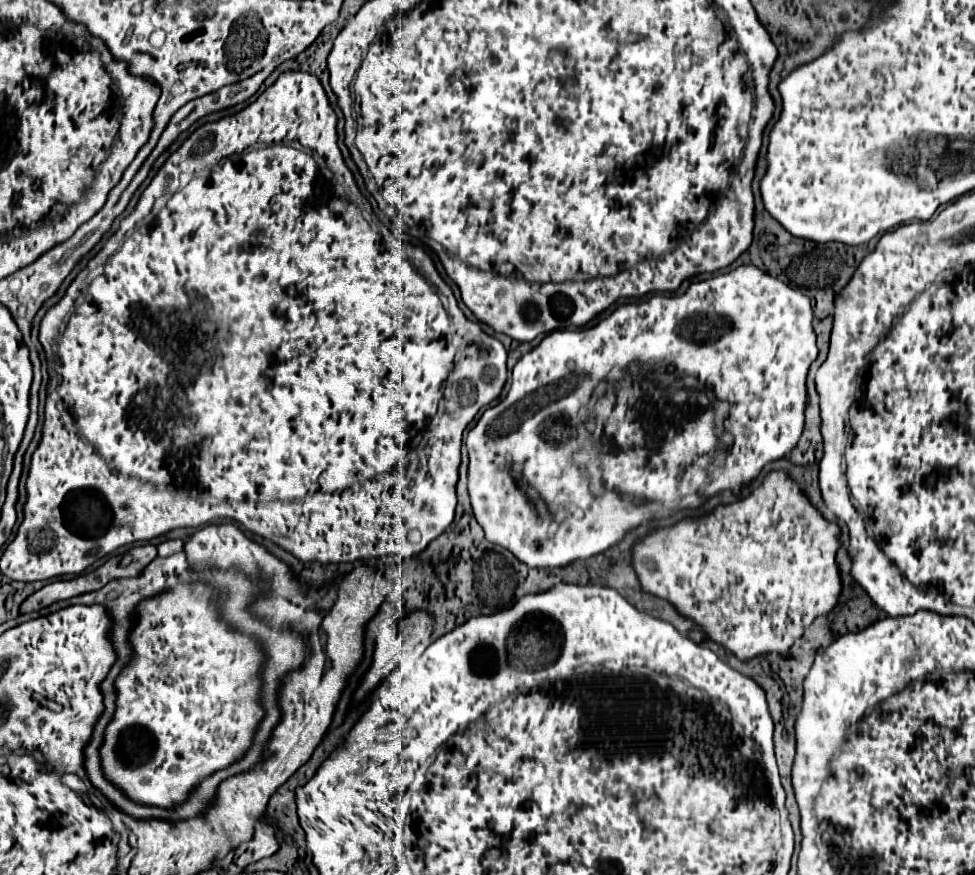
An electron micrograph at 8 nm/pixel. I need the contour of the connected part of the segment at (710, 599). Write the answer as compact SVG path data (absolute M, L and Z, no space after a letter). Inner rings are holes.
M772 471L765 478L761 486L755 489L751 495L745 498L746 501L734 503L734 505L718 505L714 513L702 519L684 519L676 523L674 527L658 529L650 533L646 539L642 539L634 547L634 569L638 573L638 579L644 587L644 591L654 593L666 601L670 601L684 617L690 617L694 623L698 623L712 641L724 645L728 651L732 651L738 659L750 659L760 653L784 653L784 649L790 649L790 645L804 633L804 629L822 613L828 613L838 599L840 593L840 575L838 575L838 565L836 565L836 551L838 551L838 525L828 523L802 495L800 487L786 477L782 471Z

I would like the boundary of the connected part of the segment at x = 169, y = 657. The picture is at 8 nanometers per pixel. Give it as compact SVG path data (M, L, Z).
M176 585L174 589L170 589L168 593L160 593L148 601L142 601L138 605L138 619L136 619L136 629L132 631L132 647L136 651L136 657L132 659L132 663L120 673L120 677L116 679L116 691L118 691L118 701L116 701L116 713L112 723L106 729L104 735L104 745L100 749L102 755L102 765L104 765L104 773L106 777L120 789L124 789L124 793L128 797L132 797L134 801L146 803L146 805L158 805L158 807L174 807L176 803L184 801L188 791L198 785L204 777L208 777L210 773L214 773L216 769L222 769L230 763L234 763L250 745L252 733L258 725L258 721L262 719L262 707L258 701L258 691L260 691L260 667L264 663L264 655L258 647L258 643L250 637L244 637L240 633L234 633L232 629L228 629L216 613L216 607L212 605L212 595L208 587L204 585Z

